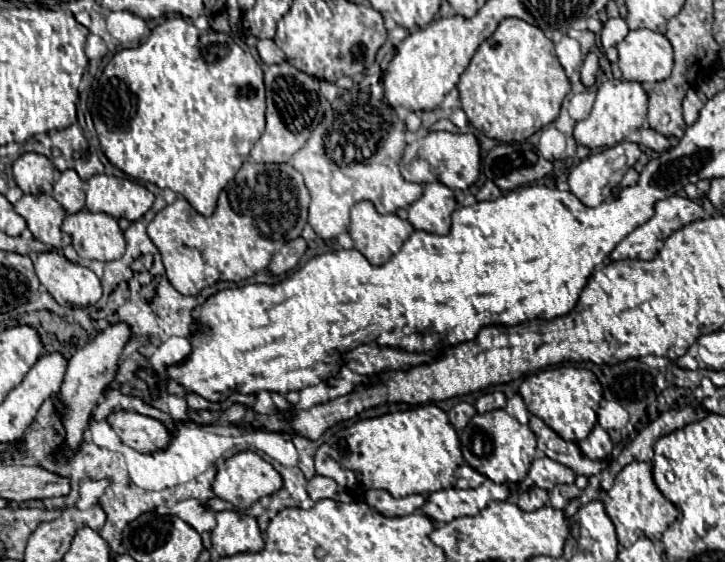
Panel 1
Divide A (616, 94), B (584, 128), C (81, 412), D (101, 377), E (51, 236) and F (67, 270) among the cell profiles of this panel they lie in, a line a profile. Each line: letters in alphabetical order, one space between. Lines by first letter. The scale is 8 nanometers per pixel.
A B
C D
E
F

